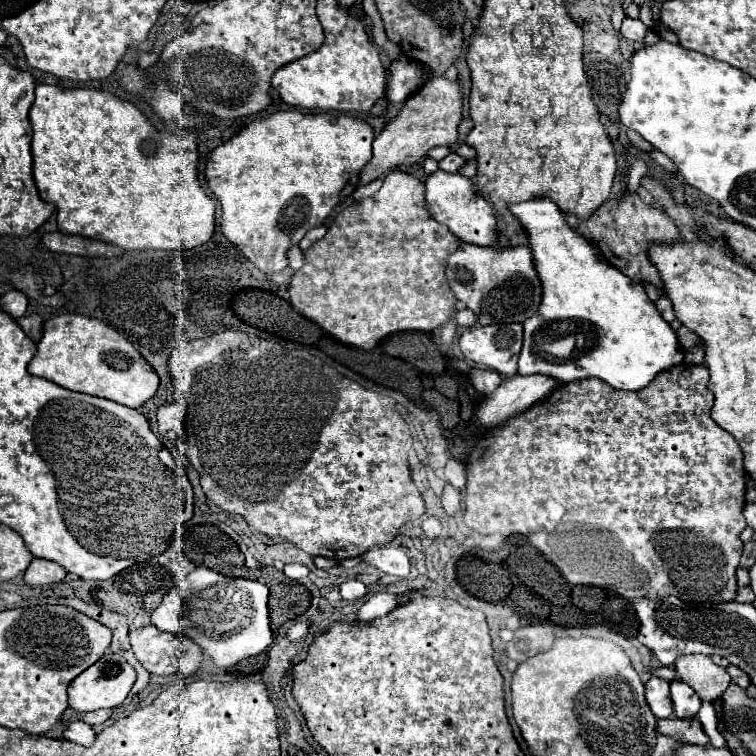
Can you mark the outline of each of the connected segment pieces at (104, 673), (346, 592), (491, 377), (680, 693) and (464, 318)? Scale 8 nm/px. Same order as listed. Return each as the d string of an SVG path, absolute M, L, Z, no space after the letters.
M105 652L95 664L83 670L71 684L69 684L69 706L77 712L91 712L99 708L117 708L127 698L131 686L135 684L135 670L133 666L121 656L113 652Z
M347 578L341 586L341 596L343 600L349 600L349 602L355 602L355 600L361 600L367 596L367 586L363 582L359 582L357 578Z
M473 368L471 370L471 382L473 382L477 392L491 394L501 384L501 376L497 372L491 372L485 368Z
M677 678L671 682L671 700L677 718L695 718L701 708L701 698L695 694L695 690Z
M469 308L459 310L459 312L455 314L455 318L457 318L457 324L459 324L459 326L465 326L465 328L469 328L469 326L473 326L473 324L477 322L475 312L473 312L473 310L469 310Z

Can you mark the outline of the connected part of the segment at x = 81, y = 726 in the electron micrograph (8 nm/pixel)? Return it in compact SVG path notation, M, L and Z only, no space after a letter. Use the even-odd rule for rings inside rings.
M77 720L77 722L73 722L73 724L69 724L69 728L65 730L65 734L63 734L67 740L71 740L71 742L75 742L75 744L81 744L81 746L91 746L93 742L95 742L95 730L89 726L89 724L85 724L83 720Z

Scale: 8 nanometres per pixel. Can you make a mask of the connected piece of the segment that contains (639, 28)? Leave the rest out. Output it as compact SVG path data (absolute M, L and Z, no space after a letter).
M633 18L623 20L623 26L621 26L623 38L633 40L633 42L641 42L645 38L645 32L647 32L647 26L641 20L633 20Z

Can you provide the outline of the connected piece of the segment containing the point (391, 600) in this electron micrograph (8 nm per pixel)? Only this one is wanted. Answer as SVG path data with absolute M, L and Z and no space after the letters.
M381 592L381 594L375 594L371 596L357 612L357 622L373 622L385 614L389 614L391 610L395 610L399 604L397 604L397 596L395 594L389 594L389 592Z

